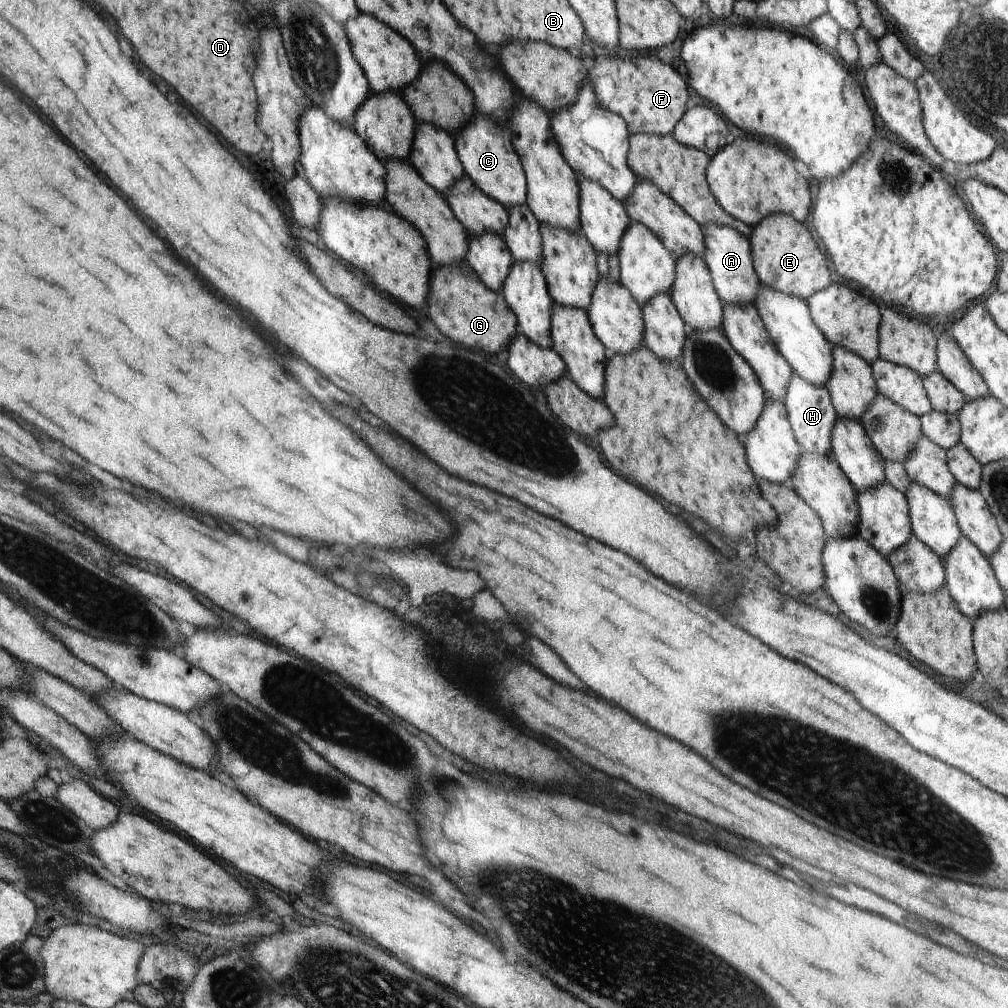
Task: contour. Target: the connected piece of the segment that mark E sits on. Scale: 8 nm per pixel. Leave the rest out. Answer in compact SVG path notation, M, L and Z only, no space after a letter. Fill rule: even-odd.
M771 214L753 228L750 235L753 261L761 284L808 300L830 285L830 268L816 240L806 230L806 224L786 214Z

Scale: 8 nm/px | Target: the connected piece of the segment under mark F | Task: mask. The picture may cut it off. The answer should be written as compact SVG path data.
M601 55L595 58L594 67L588 71L599 102L607 109L626 118L630 135L648 133L665 135L672 133L677 122L684 116L688 88L682 76L668 66L662 64L652 55L636 56L635 58Z

